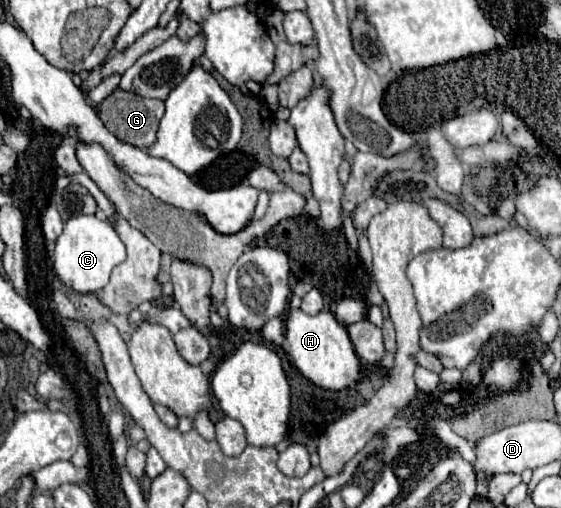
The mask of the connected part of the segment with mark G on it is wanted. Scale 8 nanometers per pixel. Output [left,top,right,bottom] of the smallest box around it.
[99,89,165,149]

